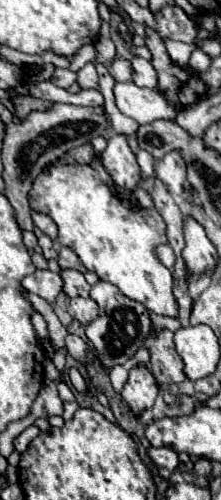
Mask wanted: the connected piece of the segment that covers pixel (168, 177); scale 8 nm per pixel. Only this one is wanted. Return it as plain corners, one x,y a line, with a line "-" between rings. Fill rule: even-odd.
177,150
165,154
165,158
159,162
157,176
165,182
169,192
183,194
183,184
185,184
185,160
183,160
183,154
177,152

